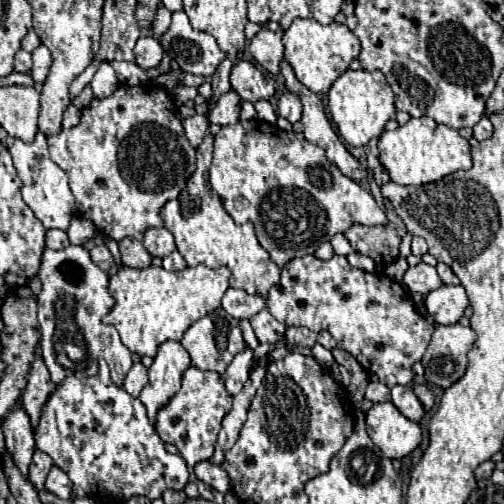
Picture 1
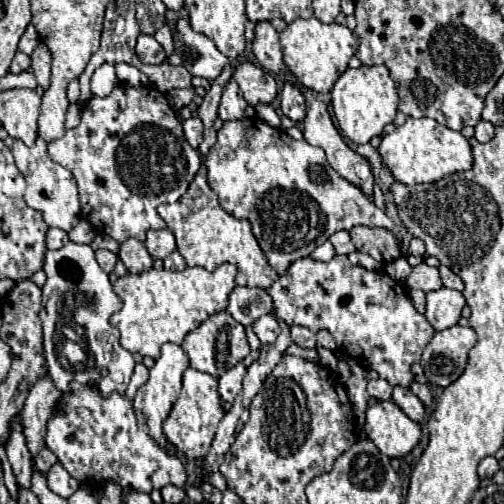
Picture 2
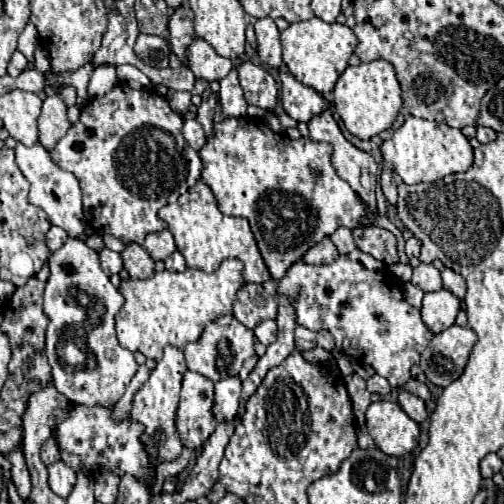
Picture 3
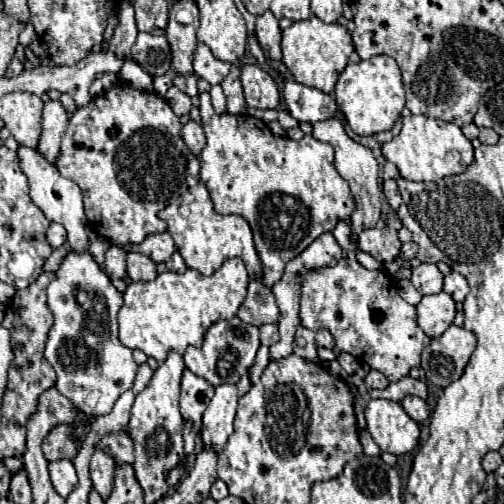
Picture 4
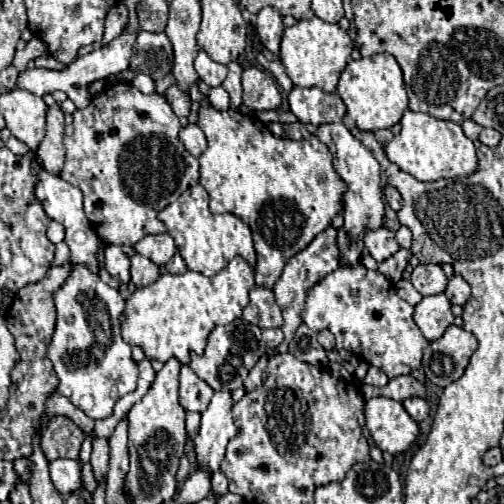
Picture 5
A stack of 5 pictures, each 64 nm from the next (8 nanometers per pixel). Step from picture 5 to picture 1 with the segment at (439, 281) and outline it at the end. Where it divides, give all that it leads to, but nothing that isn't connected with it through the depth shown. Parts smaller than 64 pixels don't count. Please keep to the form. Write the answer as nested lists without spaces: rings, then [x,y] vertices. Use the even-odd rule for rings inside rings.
[[[422,262],[422,264],[414,266],[414,268],[408,268],[408,272],[406,272],[404,278],[402,278],[402,286],[404,286],[410,294],[420,292],[420,294],[426,296],[428,292],[440,288],[440,286],[442,286],[442,280],[440,280],[436,268],[432,268],[432,266],[428,266],[428,264]]]

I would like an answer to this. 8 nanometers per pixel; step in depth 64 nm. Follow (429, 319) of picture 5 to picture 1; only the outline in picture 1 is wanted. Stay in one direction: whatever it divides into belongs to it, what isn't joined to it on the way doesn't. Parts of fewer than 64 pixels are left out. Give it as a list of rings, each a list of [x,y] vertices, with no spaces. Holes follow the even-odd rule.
[[[444,284],[436,290],[432,290],[424,302],[426,302],[428,318],[432,318],[434,324],[450,326],[462,318],[464,310],[468,306],[468,296],[462,286]]]

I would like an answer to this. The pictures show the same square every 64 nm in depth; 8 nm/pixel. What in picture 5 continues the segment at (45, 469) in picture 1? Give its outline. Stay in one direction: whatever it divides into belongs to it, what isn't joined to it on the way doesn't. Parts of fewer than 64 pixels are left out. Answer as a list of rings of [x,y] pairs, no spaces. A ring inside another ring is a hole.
[[[54,416],[42,428],[40,448],[48,460],[56,458],[78,458],[84,432],[66,416]]]

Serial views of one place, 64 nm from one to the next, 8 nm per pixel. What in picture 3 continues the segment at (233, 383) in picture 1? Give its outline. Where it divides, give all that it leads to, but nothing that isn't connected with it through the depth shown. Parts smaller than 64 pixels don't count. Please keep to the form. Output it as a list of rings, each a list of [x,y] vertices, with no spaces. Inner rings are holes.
[[[238,378],[220,380],[220,384],[216,384],[216,398],[214,398],[212,414],[218,424],[232,422],[236,418],[240,394],[242,394],[242,384]]]

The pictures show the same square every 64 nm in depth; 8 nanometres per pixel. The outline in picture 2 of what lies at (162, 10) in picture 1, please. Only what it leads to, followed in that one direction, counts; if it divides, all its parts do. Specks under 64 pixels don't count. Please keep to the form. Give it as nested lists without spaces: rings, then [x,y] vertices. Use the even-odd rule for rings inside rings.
[[[167,21],[163,28],[154,34],[154,37],[163,46],[166,56],[169,58],[169,56],[172,55],[174,51],[171,22]]]

